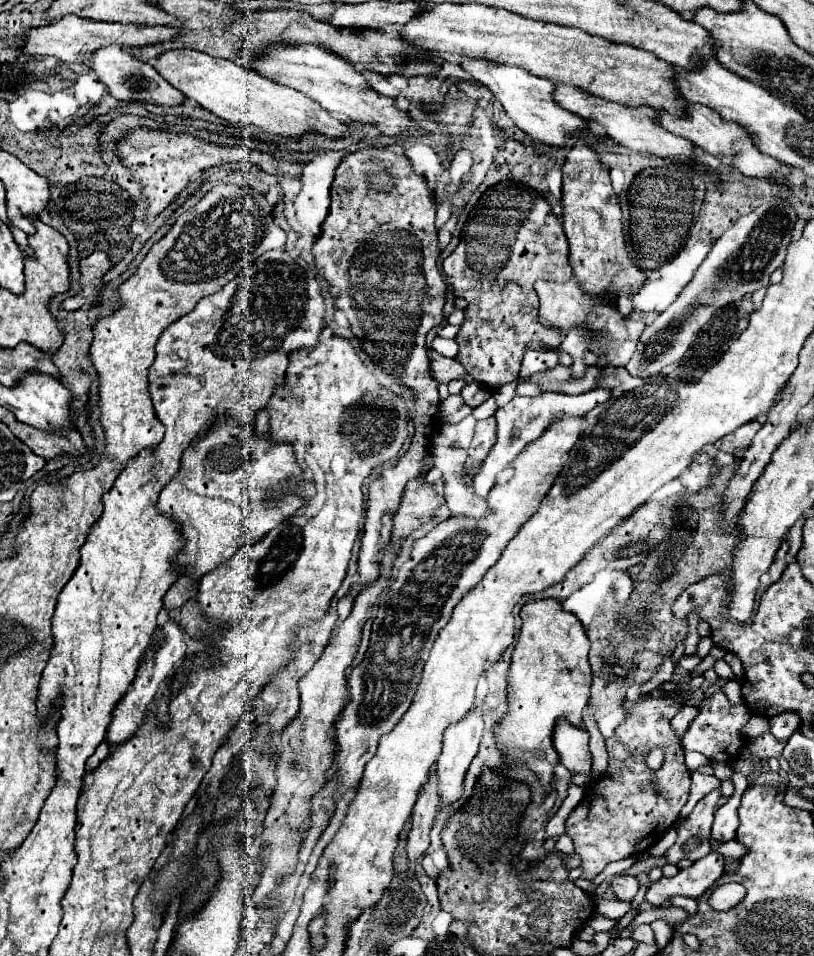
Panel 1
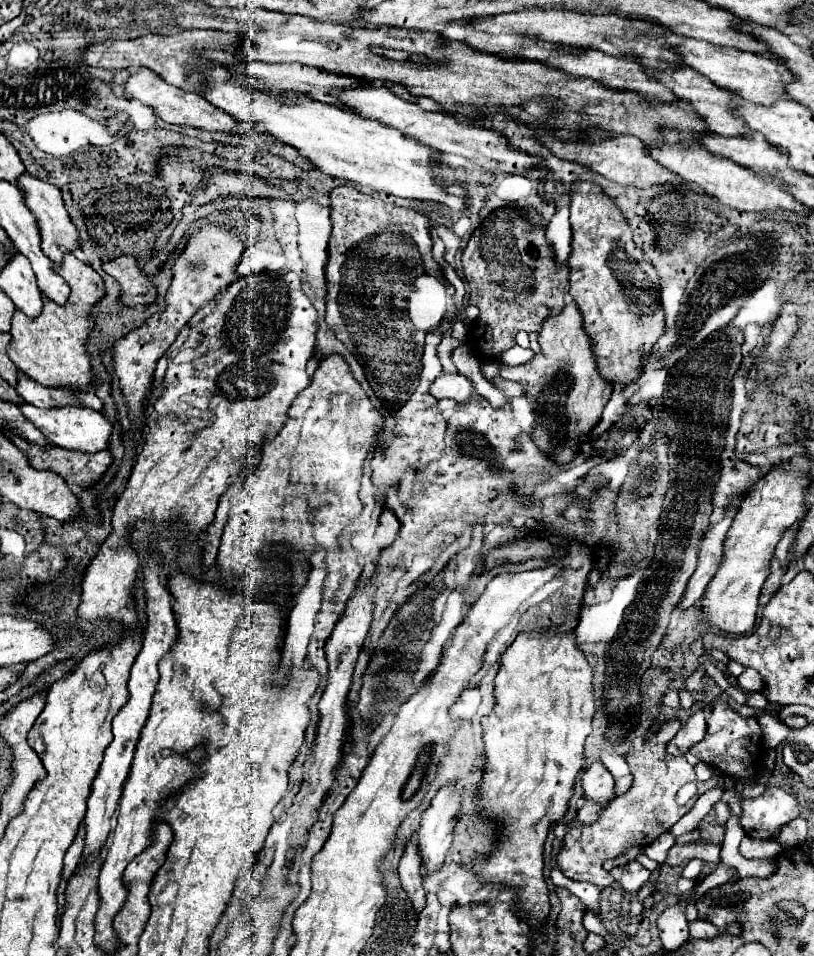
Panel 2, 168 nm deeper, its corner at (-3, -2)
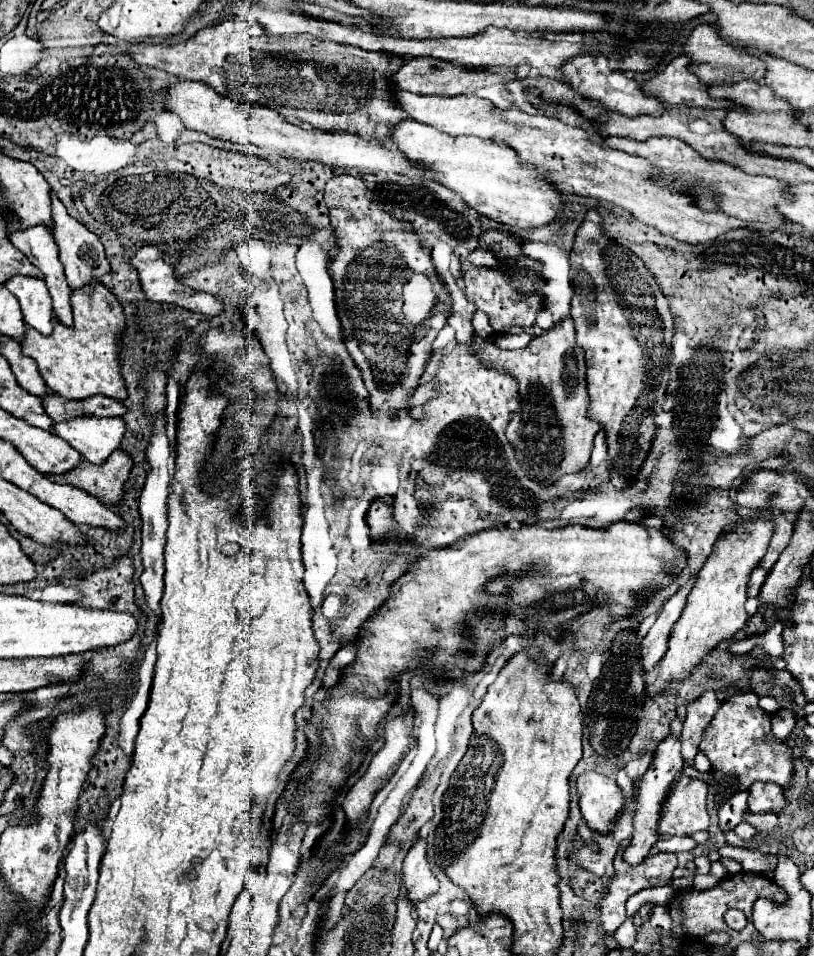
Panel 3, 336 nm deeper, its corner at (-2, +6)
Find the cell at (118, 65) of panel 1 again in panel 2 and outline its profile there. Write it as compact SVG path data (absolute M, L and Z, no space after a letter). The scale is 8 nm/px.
M143 66L141 68L129 68L125 92L127 92L127 96L131 96L131 98L143 102L145 106L153 108L155 114L169 124L187 124L187 126L203 128L203 130L223 130L223 132L237 132L237 134L249 134L251 128L253 128L251 124L245 124L245 122L239 124L233 116L227 116L223 110L215 108L201 94L187 92L183 88L171 86L161 76L155 76L149 68L143 68Z

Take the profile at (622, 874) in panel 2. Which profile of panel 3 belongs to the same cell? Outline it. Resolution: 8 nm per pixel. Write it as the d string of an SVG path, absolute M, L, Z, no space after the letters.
M672 734L662 742L658 744L654 756L652 756L652 762L648 766L648 770L644 772L642 776L642 782L638 786L638 800L636 800L636 808L634 808L634 836L632 836L632 842L630 846L622 852L622 858L628 862L628 864L638 864L642 862L650 848L658 842L658 820L662 816L662 804L666 800L666 792L670 792L670 788L674 786L674 780L676 776L680 774L682 770L682 756L680 756L680 738L674 738Z

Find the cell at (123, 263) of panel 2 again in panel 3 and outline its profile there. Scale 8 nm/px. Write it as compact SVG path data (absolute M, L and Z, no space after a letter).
M144 246L136 252L136 256L132 258L132 266L138 270L138 276L140 276L140 282L142 282L142 290L146 294L148 300L152 302L168 302L168 304L176 304L184 310L190 310L190 312L200 312L204 316L220 316L224 312L224 304L220 298L212 296L212 294L206 294L206 292L196 292L188 286L184 286L176 274L174 274L174 268L170 264L164 262L162 258L162 252L156 248L156 246Z

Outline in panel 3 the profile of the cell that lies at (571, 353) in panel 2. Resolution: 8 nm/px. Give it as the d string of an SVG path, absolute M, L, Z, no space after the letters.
M564 320L556 324L522 350L502 350L480 336L476 336L476 344L484 362L510 370L512 378L518 382L520 408L512 414L506 438L514 452L518 452L518 460L526 464L526 474L540 484L552 486L564 474L584 470L600 424L586 418L590 402L586 392L586 362L584 350L576 344L574 322Z

